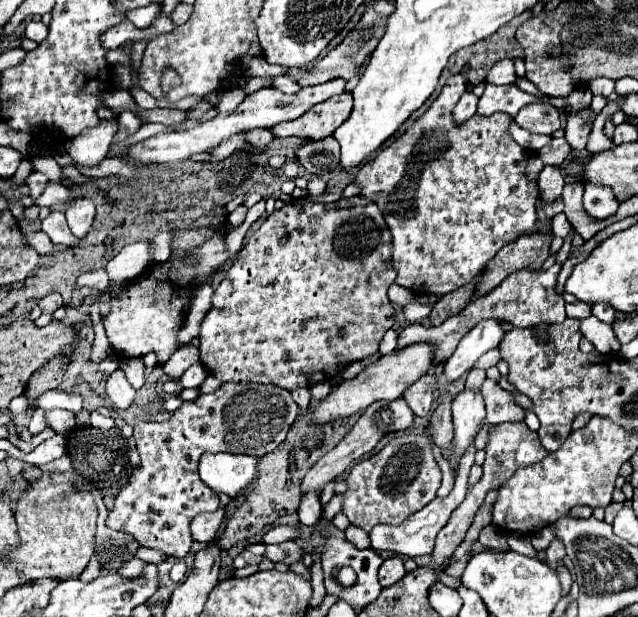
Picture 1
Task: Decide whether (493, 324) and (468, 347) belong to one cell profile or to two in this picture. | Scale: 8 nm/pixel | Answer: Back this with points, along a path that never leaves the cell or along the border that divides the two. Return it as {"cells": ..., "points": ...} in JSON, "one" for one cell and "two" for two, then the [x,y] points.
{"cells":"one","points":[[479,347]]}

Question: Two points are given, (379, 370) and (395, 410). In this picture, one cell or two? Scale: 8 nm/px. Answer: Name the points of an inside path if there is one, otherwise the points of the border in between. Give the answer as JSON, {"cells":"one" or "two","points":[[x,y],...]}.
{"cells":"two","points":[[362,414],[372,403],[374,403],[374,401],[388,402],[394,401],[394,399],[402,398]]}

